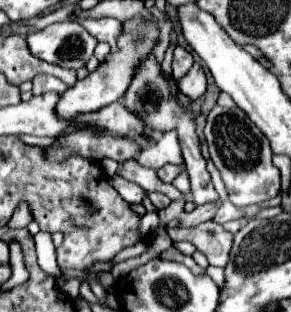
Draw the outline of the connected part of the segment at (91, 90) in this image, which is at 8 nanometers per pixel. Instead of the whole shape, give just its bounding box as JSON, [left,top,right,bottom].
[57,17,159,121]

